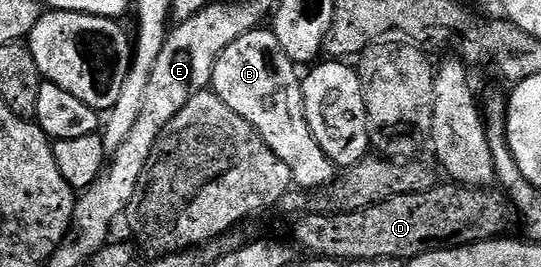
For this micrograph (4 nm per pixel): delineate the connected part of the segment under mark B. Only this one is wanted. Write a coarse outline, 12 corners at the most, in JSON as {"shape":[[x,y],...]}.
{"shape":[[274,29],[215,62],[210,89],[289,164],[300,191],[337,167],[307,123],[296,63]]}

